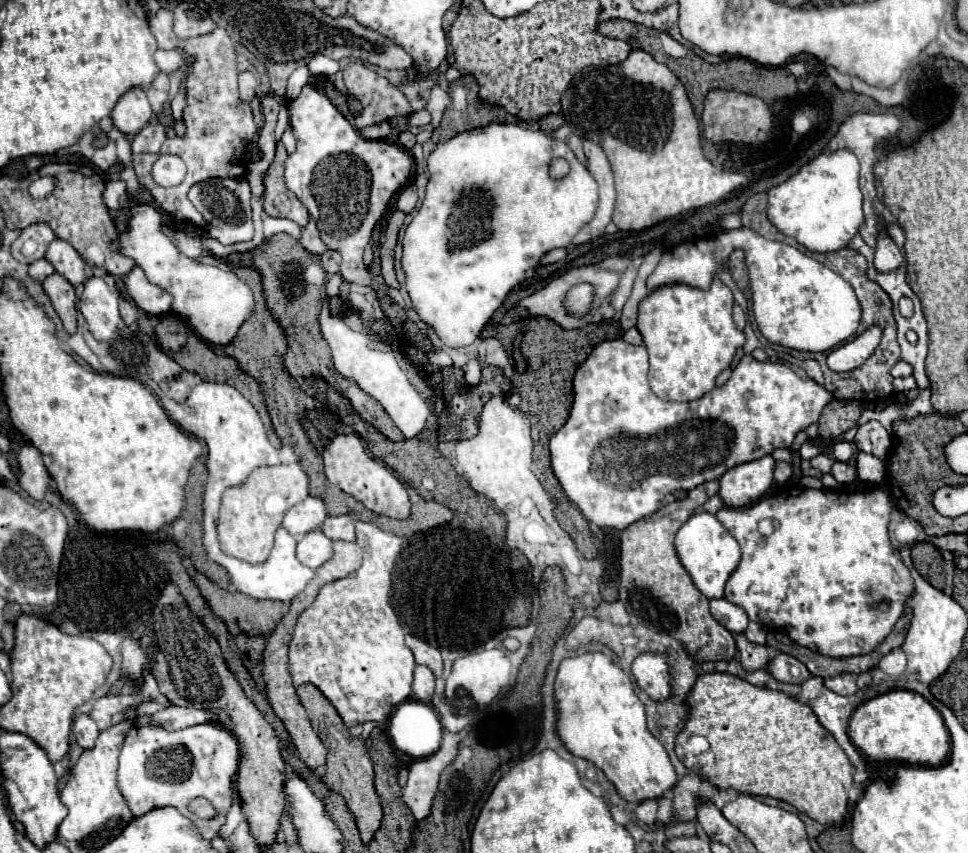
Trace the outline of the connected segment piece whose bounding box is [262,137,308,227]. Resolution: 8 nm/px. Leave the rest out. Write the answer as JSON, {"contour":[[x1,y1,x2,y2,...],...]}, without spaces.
{"contour":[[278,137,276,157,264,175,262,207,270,217,284,217,284,219,290,219,290,221,298,223,300,227,304,227,308,223,308,211,300,203,300,199,286,187,284,161,286,161,286,149]]}

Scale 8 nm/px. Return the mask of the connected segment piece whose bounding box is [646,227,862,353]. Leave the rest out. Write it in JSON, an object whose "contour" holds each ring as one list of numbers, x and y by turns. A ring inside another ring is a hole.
{"contour":[[750,227,724,231,724,233,712,235,710,239,698,239,698,241,692,241,692,243,682,243,674,249,666,251,662,255,658,267,654,269,654,273,646,281,648,291,660,289,660,285,676,285,676,283,692,285,692,287,698,287,698,289,708,289,708,285,712,285,712,277,718,275,718,271,724,267,724,261,728,263,728,257,736,249,742,249,746,253,746,265,748,265,750,279,752,279,754,319,760,333,768,341,778,343,782,347,814,353,814,351,830,351,832,347,848,341,856,333,856,329,860,325,862,309,860,309,860,301,858,301,852,285,848,285,848,281,844,281,838,273,834,273,826,265,818,263,816,259,810,259,808,255,804,255,796,247,790,247,790,245,780,243,780,241,770,241,770,239,758,235]]}

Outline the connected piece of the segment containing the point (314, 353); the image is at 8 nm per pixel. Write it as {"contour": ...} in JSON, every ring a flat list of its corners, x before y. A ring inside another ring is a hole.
{"contour":[[278,233,278,235,266,239,260,249,252,251,252,261,254,261,256,271,262,277,266,307,272,313,272,317,282,325,282,329,286,331,286,337,288,337,288,353,284,355,284,365,286,365,288,373,294,379,296,377,322,377,328,385,332,385,334,389,344,393,352,385,352,381,344,379,342,375,338,379,338,371,334,369,330,349,322,341,320,327,318,327,318,315,320,315,320,305,322,305,324,293,322,293,322,289,308,285,302,277,304,269,310,263,318,263,318,257,308,253,294,237,290,237,286,233]]}

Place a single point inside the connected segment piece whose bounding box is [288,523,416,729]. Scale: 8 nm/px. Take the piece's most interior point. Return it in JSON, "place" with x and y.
{"place":[349,643]}

